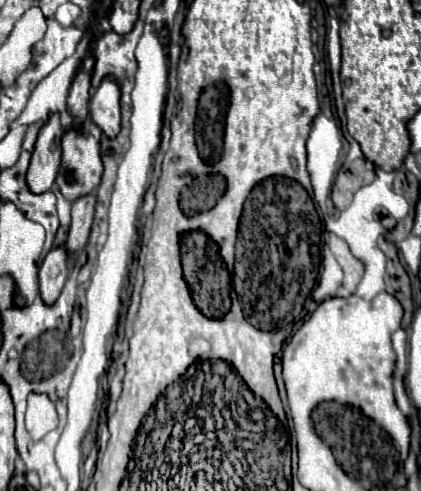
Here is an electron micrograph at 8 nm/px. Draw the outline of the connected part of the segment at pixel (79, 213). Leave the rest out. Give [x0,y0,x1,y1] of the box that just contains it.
[66,194,96,254]

